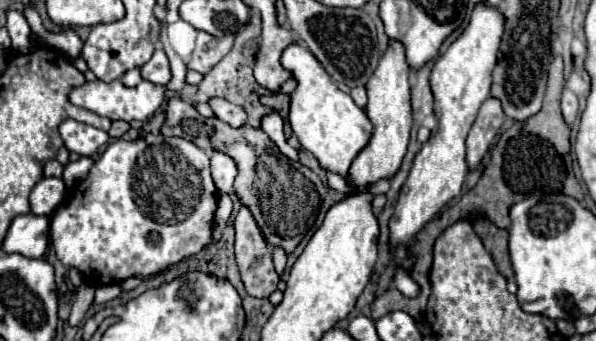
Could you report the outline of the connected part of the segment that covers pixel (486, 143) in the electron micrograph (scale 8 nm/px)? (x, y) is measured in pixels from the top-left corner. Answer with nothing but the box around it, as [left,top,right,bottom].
[466,97,504,171]

